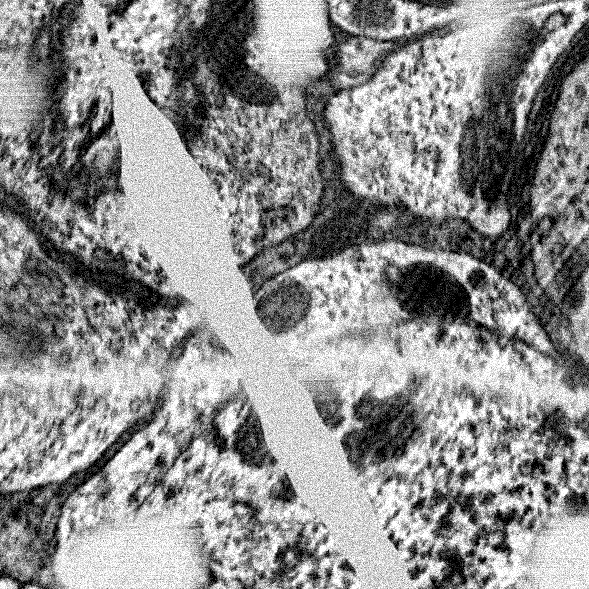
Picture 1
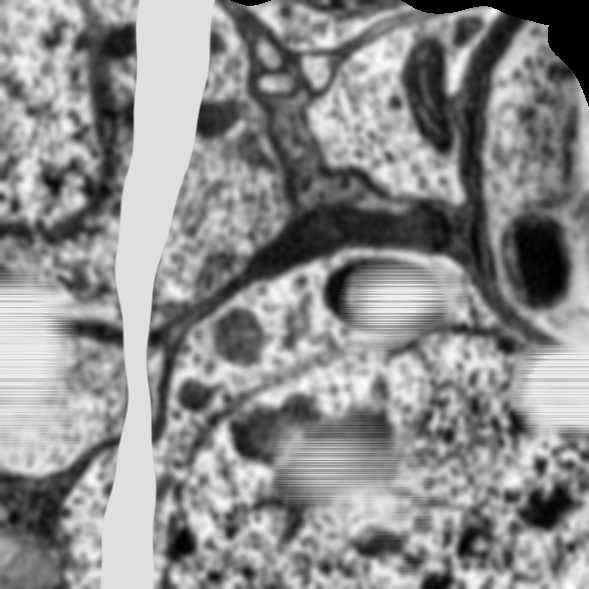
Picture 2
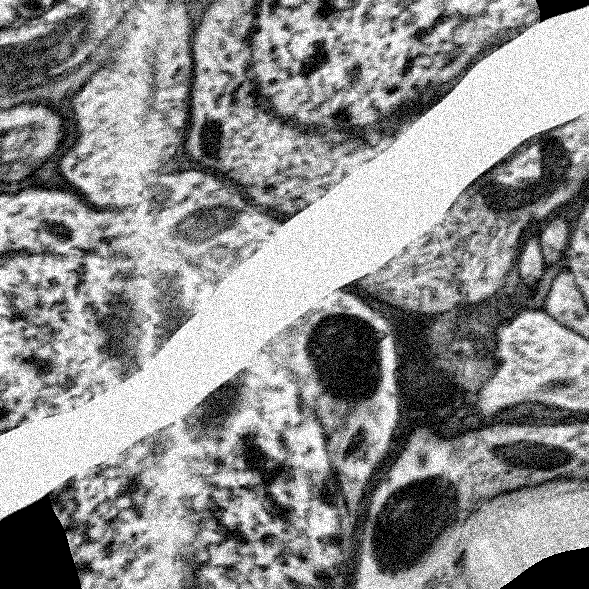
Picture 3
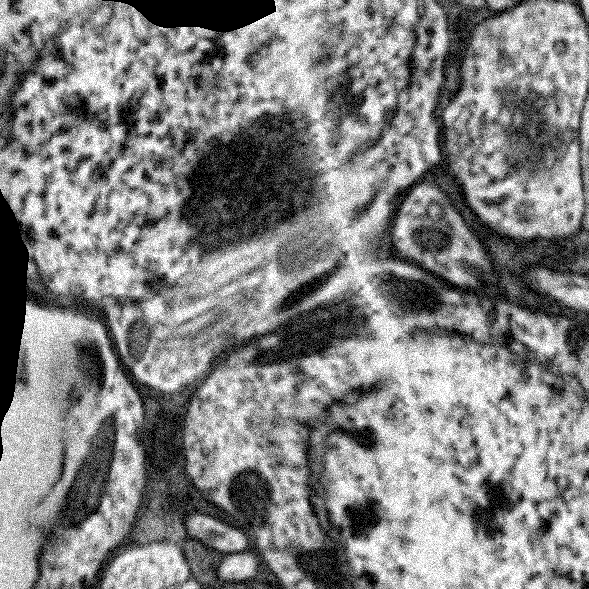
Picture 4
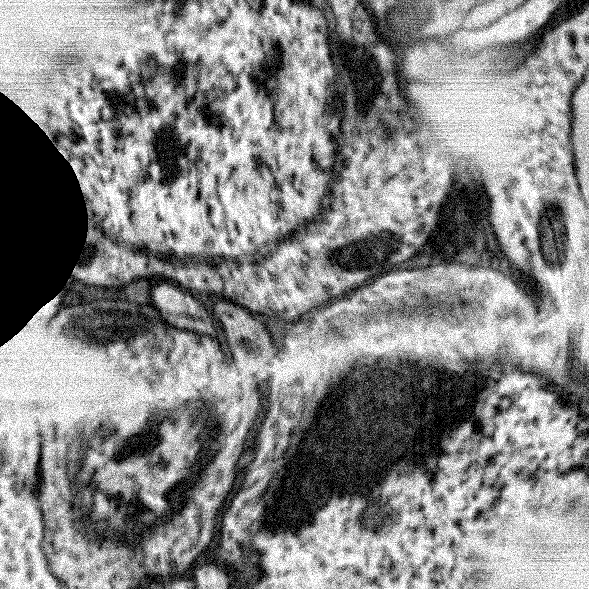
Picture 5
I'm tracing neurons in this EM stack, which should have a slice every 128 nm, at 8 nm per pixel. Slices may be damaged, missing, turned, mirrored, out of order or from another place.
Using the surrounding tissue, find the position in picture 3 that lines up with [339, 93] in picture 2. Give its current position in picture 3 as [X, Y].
[537, 315]

